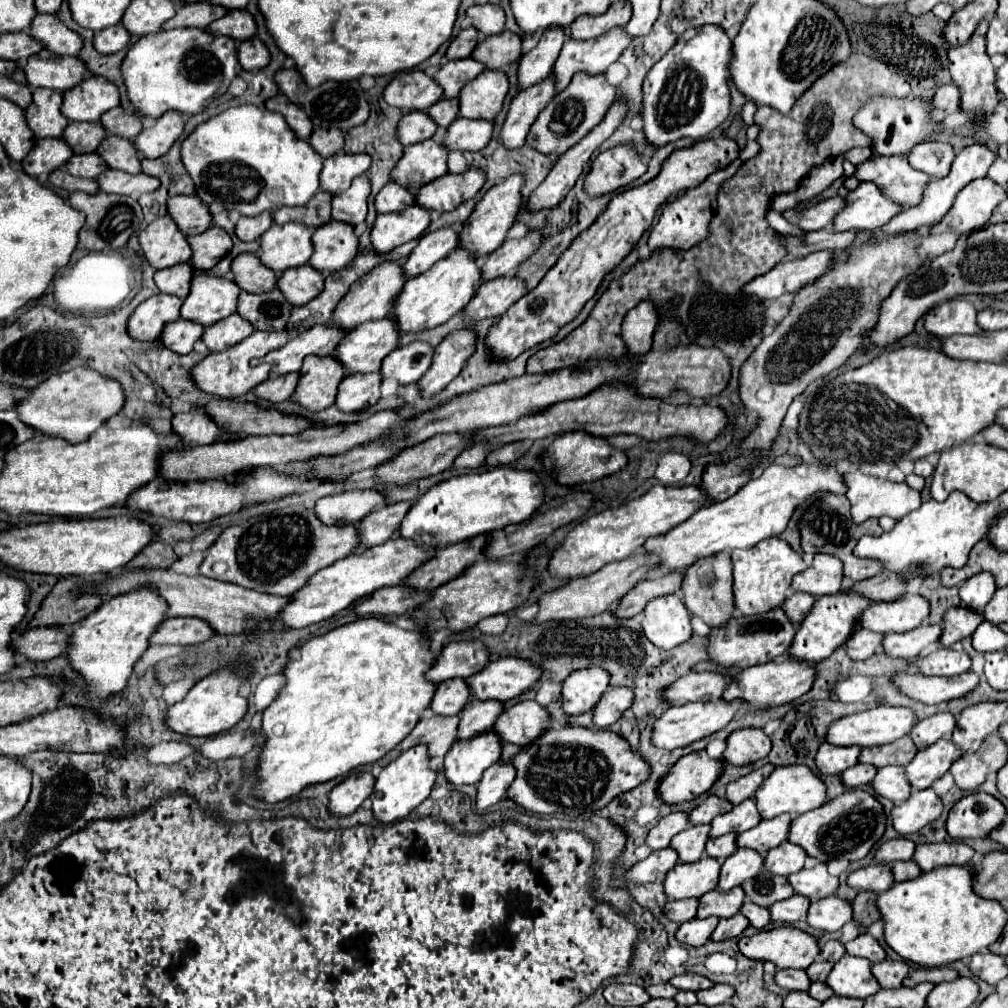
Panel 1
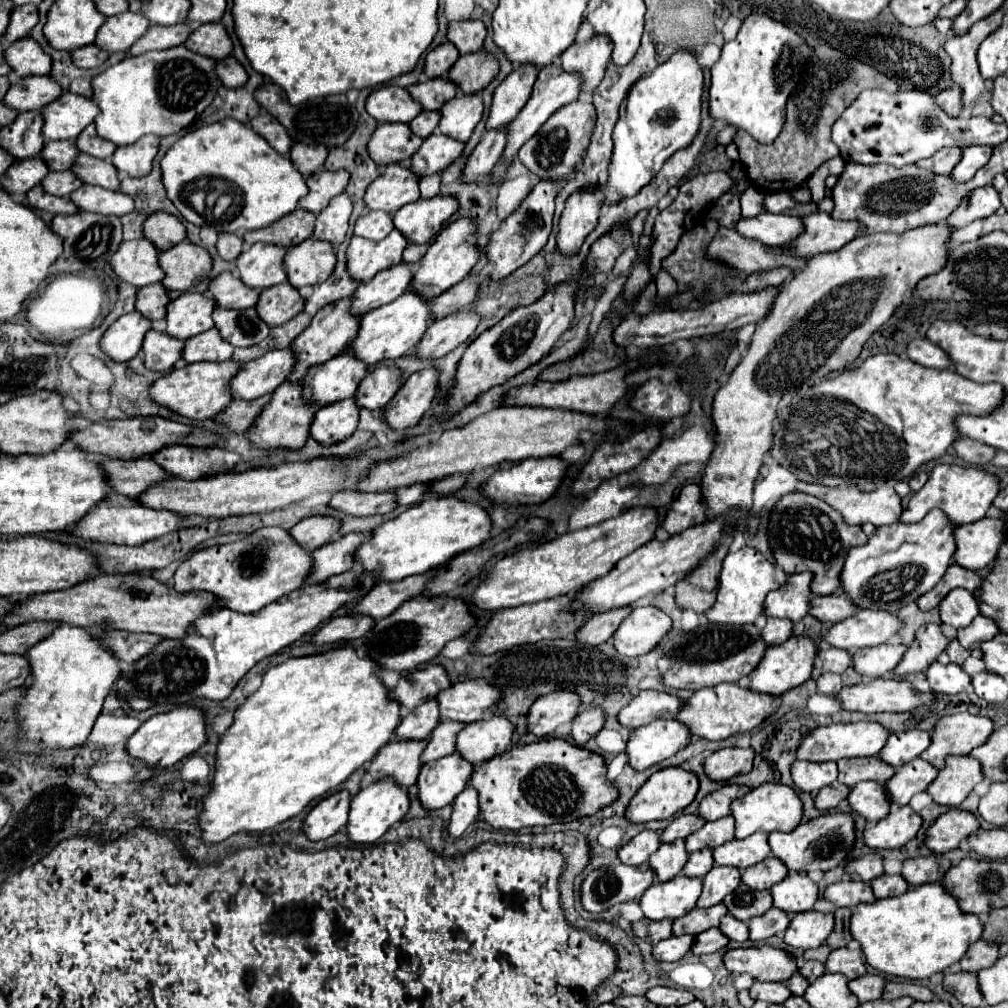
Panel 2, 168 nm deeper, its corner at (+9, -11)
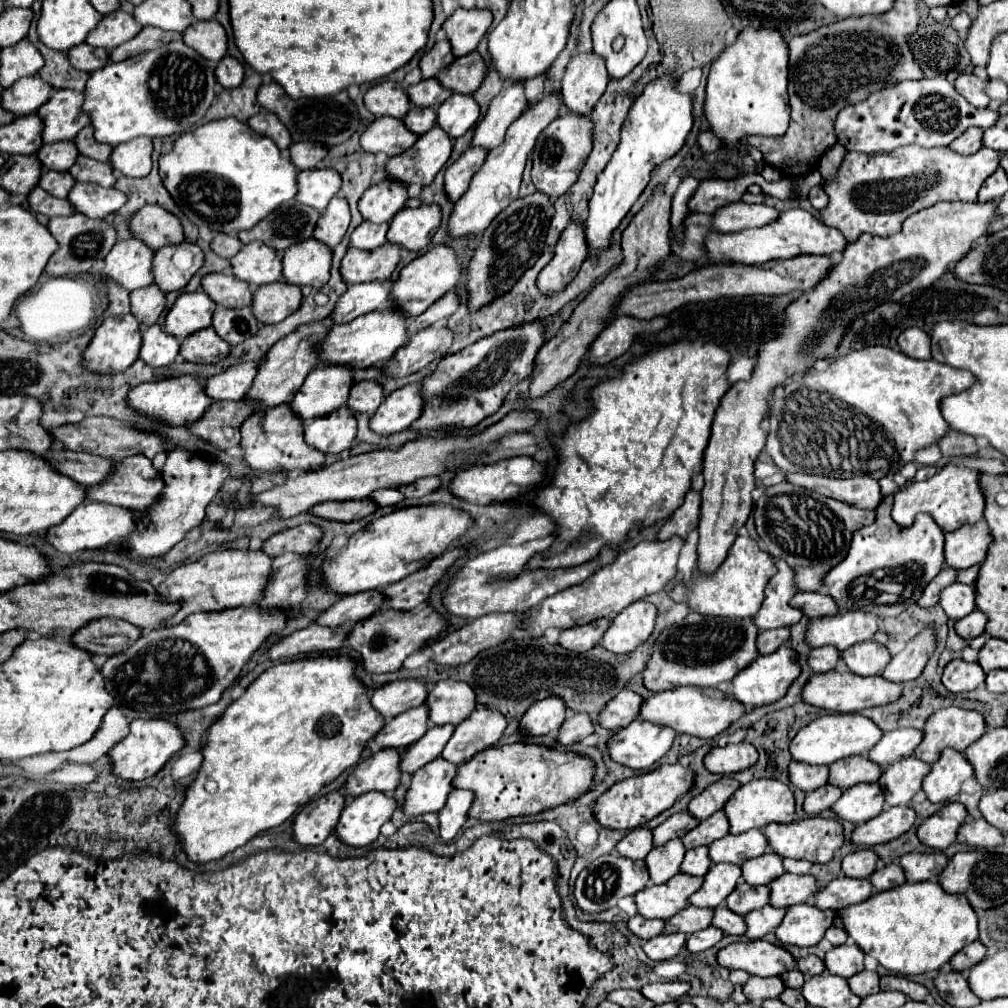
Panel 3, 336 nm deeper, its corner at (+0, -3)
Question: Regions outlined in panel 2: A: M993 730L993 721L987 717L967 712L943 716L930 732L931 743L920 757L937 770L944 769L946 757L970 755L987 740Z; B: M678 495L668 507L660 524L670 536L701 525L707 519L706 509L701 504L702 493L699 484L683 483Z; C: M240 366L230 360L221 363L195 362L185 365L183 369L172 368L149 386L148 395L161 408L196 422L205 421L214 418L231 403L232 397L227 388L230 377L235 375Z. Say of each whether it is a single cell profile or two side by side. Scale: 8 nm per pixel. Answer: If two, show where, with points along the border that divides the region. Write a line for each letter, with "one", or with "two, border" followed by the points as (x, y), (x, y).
A: one
B: one
C: one

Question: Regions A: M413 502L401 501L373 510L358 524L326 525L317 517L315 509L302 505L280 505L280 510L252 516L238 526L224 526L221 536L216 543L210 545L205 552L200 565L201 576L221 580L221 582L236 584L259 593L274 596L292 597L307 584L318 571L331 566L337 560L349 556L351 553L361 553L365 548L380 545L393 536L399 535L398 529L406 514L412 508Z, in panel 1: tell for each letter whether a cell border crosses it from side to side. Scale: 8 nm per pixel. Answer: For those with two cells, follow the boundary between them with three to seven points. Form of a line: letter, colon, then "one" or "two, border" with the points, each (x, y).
A: two, border (358, 524), (360, 540), (354, 550), (355, 552)

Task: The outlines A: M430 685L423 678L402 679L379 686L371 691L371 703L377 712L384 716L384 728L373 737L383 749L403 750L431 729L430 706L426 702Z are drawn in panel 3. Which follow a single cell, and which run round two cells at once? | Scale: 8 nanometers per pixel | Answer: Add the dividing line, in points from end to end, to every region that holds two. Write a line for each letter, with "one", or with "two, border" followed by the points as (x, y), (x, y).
A: two, border (425, 702), (408, 708), (386, 721)

